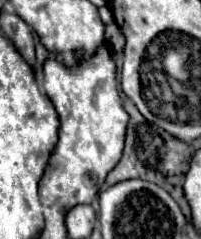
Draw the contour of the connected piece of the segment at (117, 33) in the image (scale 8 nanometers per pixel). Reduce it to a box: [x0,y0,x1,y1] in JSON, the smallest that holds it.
[105,23,125,53]

